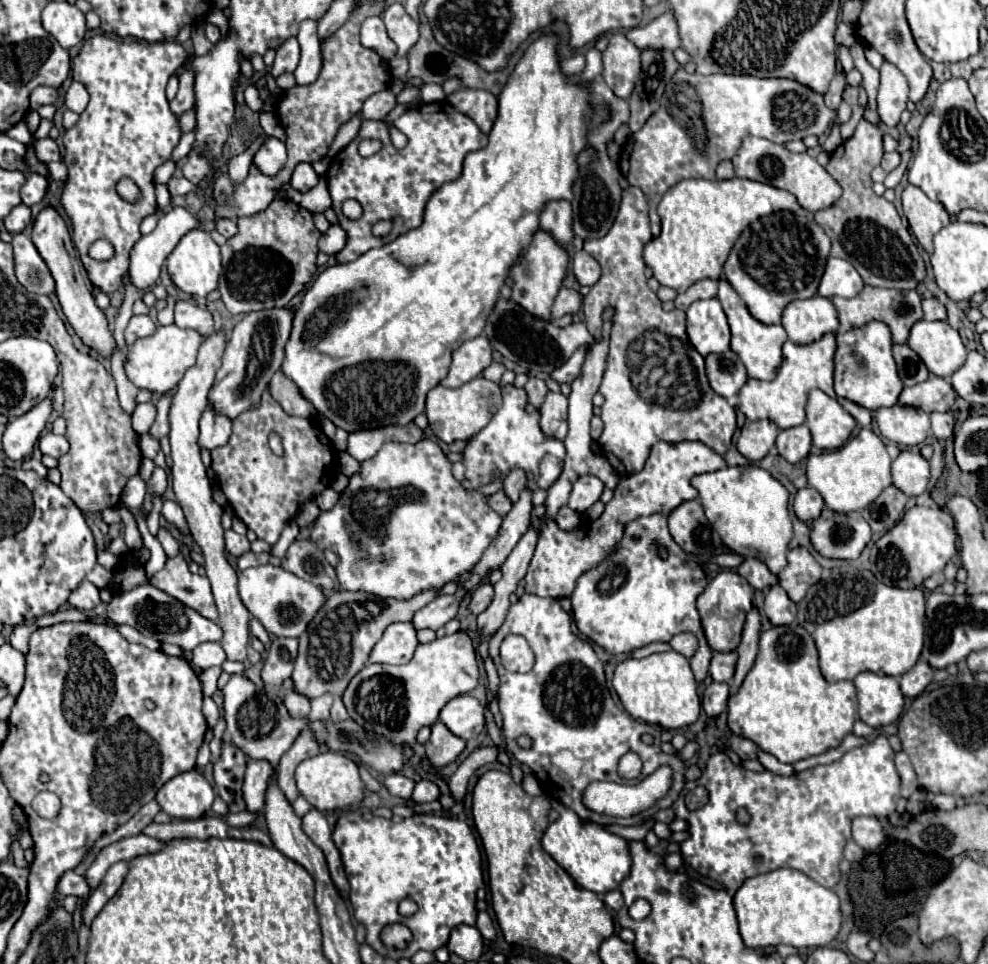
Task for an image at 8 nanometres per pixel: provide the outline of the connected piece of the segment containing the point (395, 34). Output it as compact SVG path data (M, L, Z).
M401 4L387 6L383 12L383 22L385 22L389 38L397 44L397 56L389 62L389 66L393 68L391 72L393 72L393 76L405 78L405 74L407 74L407 50L419 38L417 22L405 12L405 8Z

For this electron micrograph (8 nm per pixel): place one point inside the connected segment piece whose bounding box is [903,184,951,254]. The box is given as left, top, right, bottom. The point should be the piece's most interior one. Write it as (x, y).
(926, 217)

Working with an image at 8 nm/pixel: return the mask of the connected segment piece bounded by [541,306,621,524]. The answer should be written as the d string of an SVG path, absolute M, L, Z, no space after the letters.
M607 306L603 310L603 328L601 328L601 338L599 340L593 340L589 352L587 352L587 358L581 366L581 372L579 376L573 380L571 384L571 394L569 394L569 432L567 432L567 438L565 438L565 448L567 448L567 456L565 456L565 466L563 466L563 472L561 476L557 478L557 482L547 490L547 500L545 500L545 516L541 518L541 524L545 520L553 520L559 512L561 506L567 504L569 500L569 494L571 494L571 486L573 482L581 476L581 474L595 474L597 478L603 480L603 484L609 488L609 490L615 490L617 484L619 484L619 474L609 466L609 462L605 458L599 458L595 454L591 454L591 436L589 436L589 422L593 418L593 404L591 404L591 398L593 394L599 390L601 386L601 378L603 378L603 372L605 372L605 366L607 366L607 352L609 352L609 332L611 332L611 324L613 324L613 314L615 310L611 306Z

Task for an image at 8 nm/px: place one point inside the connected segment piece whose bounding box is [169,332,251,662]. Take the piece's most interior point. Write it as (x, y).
(192, 489)

